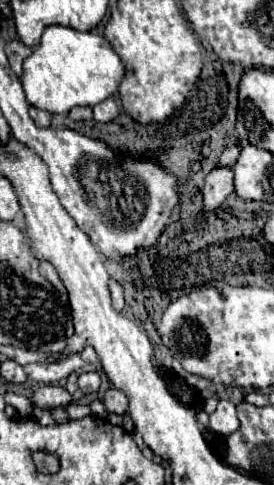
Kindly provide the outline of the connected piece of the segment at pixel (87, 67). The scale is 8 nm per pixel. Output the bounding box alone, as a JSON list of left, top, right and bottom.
[20,25,124,113]

